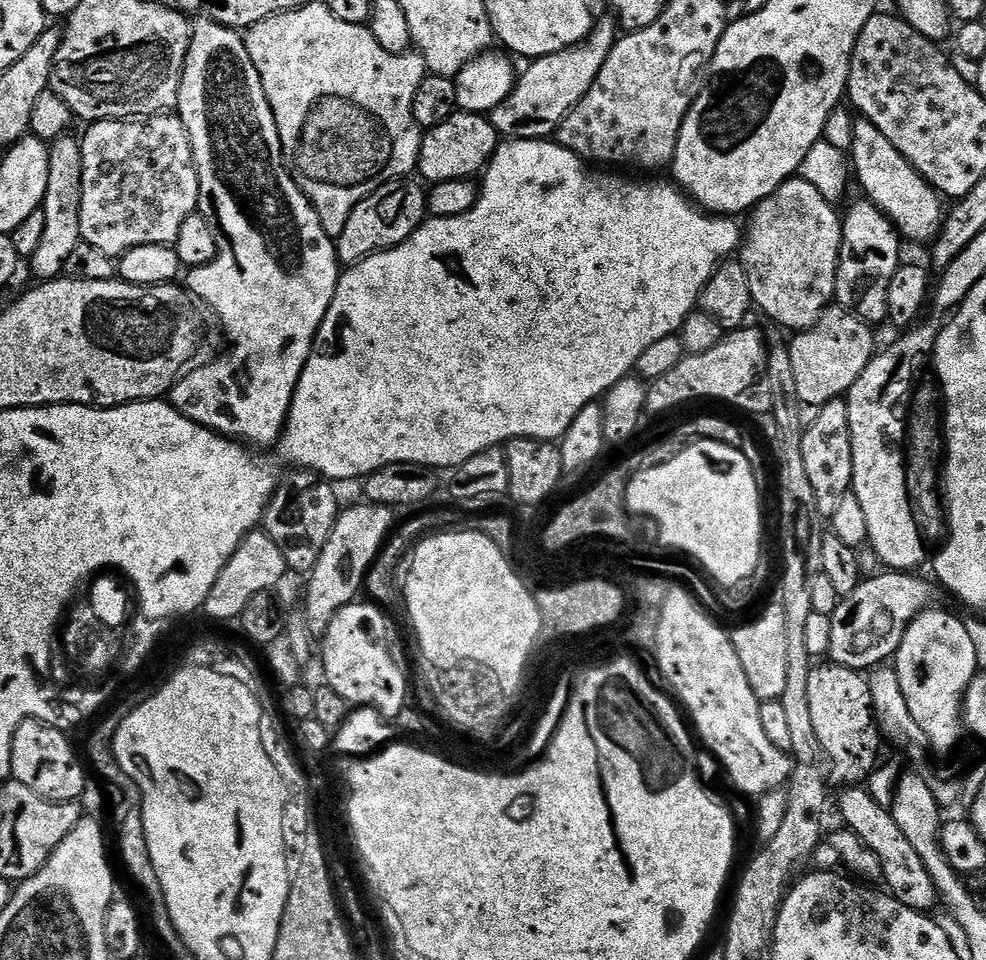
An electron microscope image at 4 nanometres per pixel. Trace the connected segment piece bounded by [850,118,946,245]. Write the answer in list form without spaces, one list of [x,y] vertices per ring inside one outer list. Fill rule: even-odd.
[[[857,119],[850,167],[855,183],[860,183],[864,191],[861,193],[892,219],[893,226],[905,241],[913,240],[916,244],[927,245],[935,240],[946,217],[945,201],[928,181],[921,178],[918,170],[914,170],[914,166],[910,166],[910,162],[906,162],[898,150],[894,150],[890,138],[886,138],[886,134],[882,134],[874,122]]]

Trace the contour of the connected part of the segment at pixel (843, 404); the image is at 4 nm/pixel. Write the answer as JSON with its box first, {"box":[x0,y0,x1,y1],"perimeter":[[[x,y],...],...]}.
{"box":[802,398,854,518],"perimeter":[[[841,398],[826,402],[815,413],[816,416],[807,425],[802,438],[802,462],[806,466],[806,475],[810,478],[810,487],[814,490],[814,498],[818,498],[818,514],[821,518],[831,518],[841,504],[842,498],[846,498],[852,490],[852,475],[854,474],[854,454],[850,442],[850,410],[847,399]]]}

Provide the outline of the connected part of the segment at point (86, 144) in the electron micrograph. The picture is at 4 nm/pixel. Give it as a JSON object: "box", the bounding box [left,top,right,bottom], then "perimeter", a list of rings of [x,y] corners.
{"box":[81,114,200,258],"perimeter":[[[161,114],[131,120],[97,120],[82,132],[81,241],[104,256],[119,258],[138,246],[175,245],[182,222],[197,211],[200,179],[186,126],[179,115]]]}

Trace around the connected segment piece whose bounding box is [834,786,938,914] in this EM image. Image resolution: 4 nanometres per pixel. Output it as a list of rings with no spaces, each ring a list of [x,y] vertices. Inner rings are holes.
[[[844,786],[839,789],[840,797],[835,797],[834,808],[840,811],[845,820],[847,831],[853,832],[864,840],[865,846],[878,854],[878,862],[882,862],[882,884],[895,900],[902,906],[910,906],[915,912],[931,913],[938,904],[938,895],[934,886],[934,878],[930,878],[930,870],[926,870],[922,858],[914,851],[914,846],[902,834],[898,822],[894,822],[891,811],[884,808],[864,789],[864,786]]]

